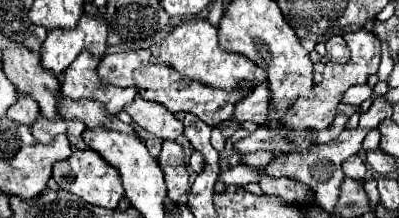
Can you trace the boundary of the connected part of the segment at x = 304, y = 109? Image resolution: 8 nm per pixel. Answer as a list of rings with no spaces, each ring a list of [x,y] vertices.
[[[353,31],[353,33],[345,33],[343,35],[347,47],[351,49],[351,59],[345,65],[339,63],[325,63],[325,71],[323,71],[323,81],[319,85],[313,87],[313,97],[311,99],[297,99],[293,103],[293,115],[285,115],[285,119],[281,119],[281,125],[293,131],[303,131],[303,129],[315,129],[315,131],[323,131],[325,127],[331,125],[333,117],[335,117],[335,109],[341,103],[343,93],[353,87],[353,85],[365,85],[367,83],[367,75],[377,73],[379,67],[379,59],[381,59],[381,43],[379,39],[365,31]]]

